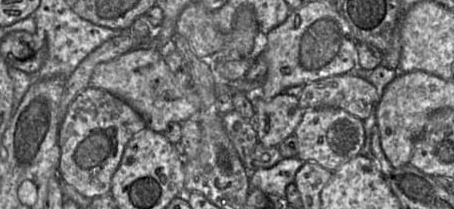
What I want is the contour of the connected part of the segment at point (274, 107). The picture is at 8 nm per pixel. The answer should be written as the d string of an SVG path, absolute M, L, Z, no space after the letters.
M280 93L271 100L254 98L249 100L254 108L254 125L258 142L265 147L278 147L294 134L302 118L298 97Z

